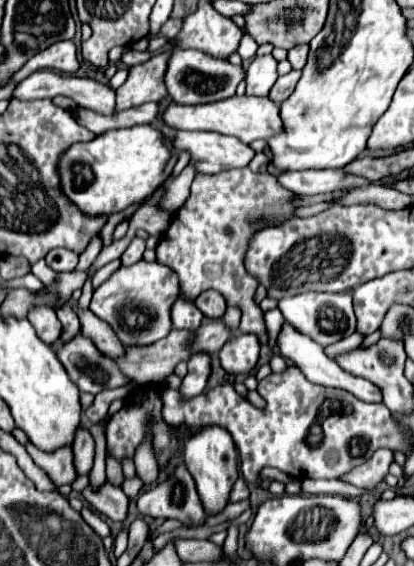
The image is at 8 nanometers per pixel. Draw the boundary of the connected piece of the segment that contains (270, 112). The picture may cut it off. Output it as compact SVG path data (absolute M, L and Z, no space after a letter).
M231 96L219 102L203 104L195 108L171 104L163 112L163 120L169 126L175 126L179 130L211 130L219 134L229 134L229 136L239 138L245 144L251 144L253 140L267 140L283 132L283 120L279 118L279 106L271 98L259 98L259 96Z

